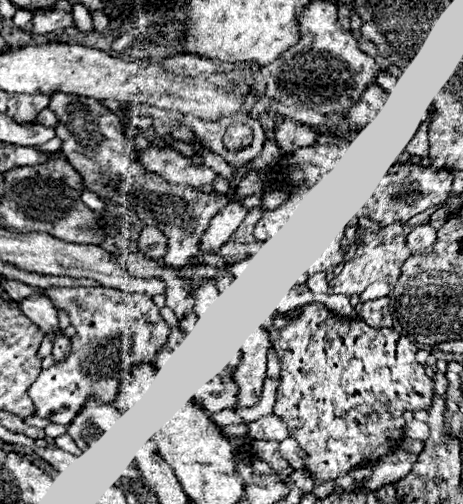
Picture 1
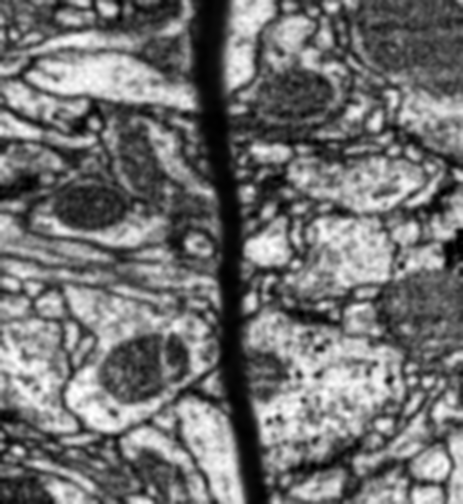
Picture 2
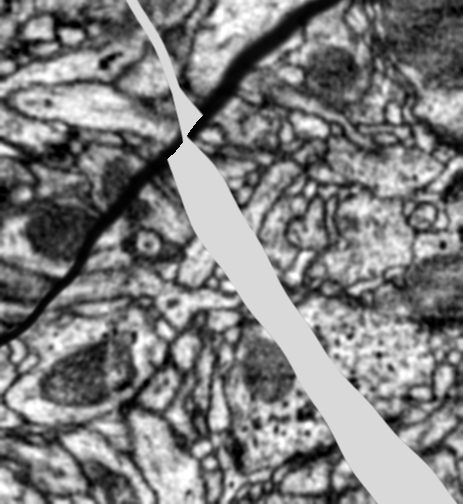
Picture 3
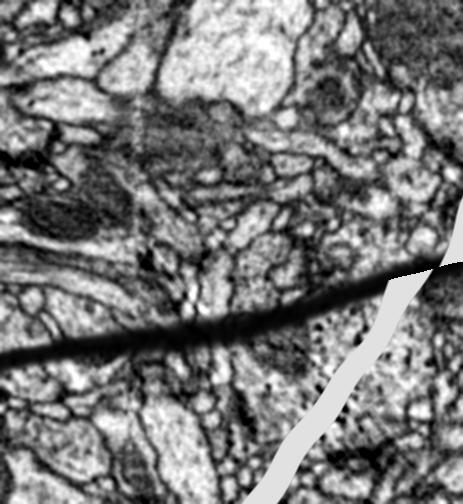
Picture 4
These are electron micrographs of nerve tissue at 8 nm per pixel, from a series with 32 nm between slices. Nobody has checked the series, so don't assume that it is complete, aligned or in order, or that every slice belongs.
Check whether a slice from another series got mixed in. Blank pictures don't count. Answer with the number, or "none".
none

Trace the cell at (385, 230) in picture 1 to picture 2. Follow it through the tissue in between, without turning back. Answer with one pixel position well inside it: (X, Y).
(349, 252)

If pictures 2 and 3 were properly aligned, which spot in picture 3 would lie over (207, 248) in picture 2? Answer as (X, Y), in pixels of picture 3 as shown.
(155, 248)

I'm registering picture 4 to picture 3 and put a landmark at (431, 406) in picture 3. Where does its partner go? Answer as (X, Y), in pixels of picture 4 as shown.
(427, 428)

